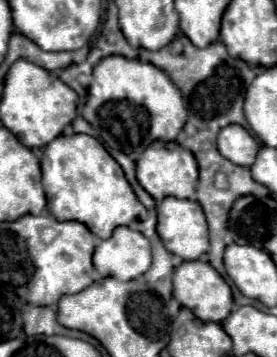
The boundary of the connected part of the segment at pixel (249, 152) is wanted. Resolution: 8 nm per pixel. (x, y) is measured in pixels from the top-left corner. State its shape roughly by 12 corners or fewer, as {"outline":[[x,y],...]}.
{"outline":[[238,126],[218,134],[218,150],[238,166],[252,166],[258,142]]}

